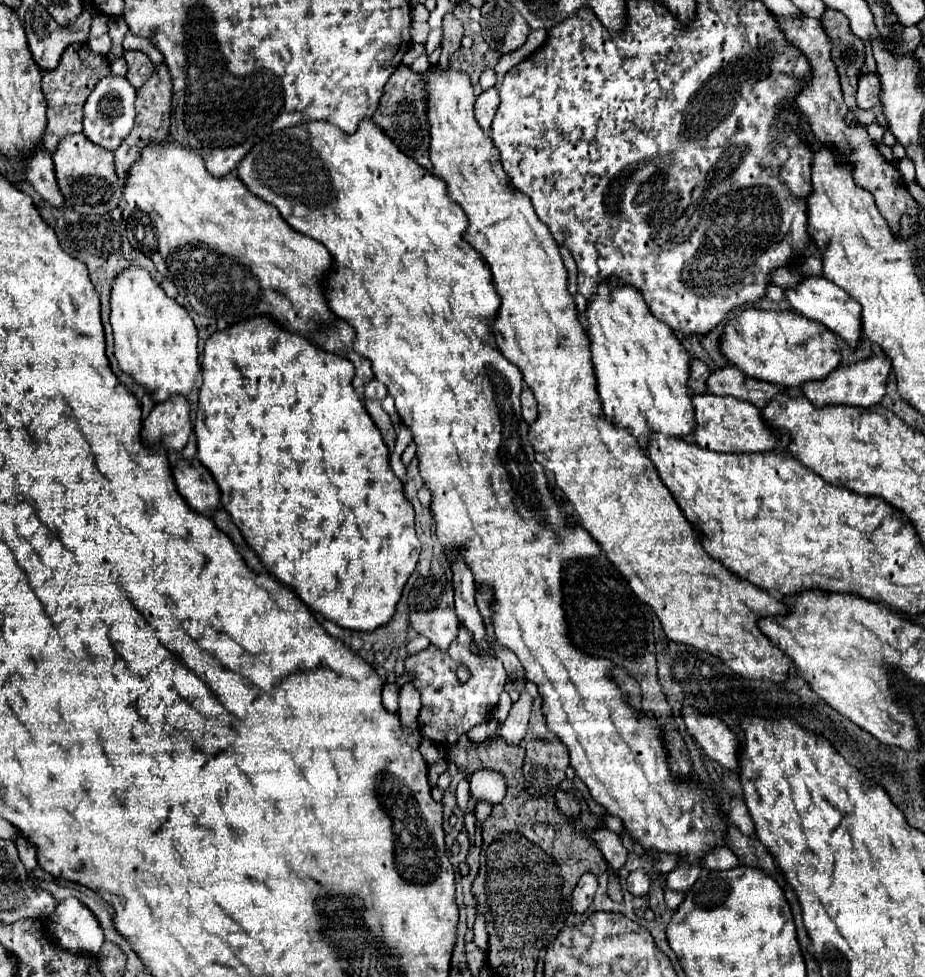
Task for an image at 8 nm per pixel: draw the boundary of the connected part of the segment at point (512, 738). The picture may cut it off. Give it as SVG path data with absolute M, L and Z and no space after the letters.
M522 692L520 700L512 706L508 718L500 724L500 734L508 744L520 744L524 740L528 730L530 706L532 706L532 698Z

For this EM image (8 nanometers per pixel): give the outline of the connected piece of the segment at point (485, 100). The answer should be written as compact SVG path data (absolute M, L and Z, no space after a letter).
M490 88L476 98L476 120L484 132L490 132L490 124L492 124L492 118L496 114L498 102L500 102L500 98L498 98L496 88Z

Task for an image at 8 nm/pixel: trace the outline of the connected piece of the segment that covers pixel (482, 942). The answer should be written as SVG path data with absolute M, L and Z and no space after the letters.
M478 916L478 918L476 918L476 924L474 924L474 944L476 944L482 952L486 952L486 948L488 948L488 932L486 932L486 928L484 928L484 918L482 918L482 916Z

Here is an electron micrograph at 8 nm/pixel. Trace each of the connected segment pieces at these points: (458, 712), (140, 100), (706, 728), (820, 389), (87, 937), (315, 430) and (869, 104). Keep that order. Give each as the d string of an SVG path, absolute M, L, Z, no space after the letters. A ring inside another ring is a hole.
M462 628L458 638L450 644L446 652L430 644L426 650L412 654L404 660L406 674L410 674L410 682L416 686L416 690L420 690L422 698L422 710L418 714L420 734L444 748L456 746L456 740L462 734L466 734L468 730L490 718L492 710L498 704L498 696L508 680L502 662L496 658L476 656L470 650L470 642L472 636L468 634L468 630ZM460 666L466 666L470 670L468 682L458 680L456 670Z
M160 64L160 66L156 66L154 74L146 80L146 84L138 90L138 98L136 98L136 124L134 124L130 136L114 152L116 174L118 174L118 178L122 182L126 182L128 170L140 158L140 150L144 150L144 146L148 146L148 142L166 142L168 140L170 118L172 118L172 80L170 80L168 68L164 64Z
M684 708L682 720L688 728L688 734L712 760L732 772L738 770L738 740L734 732L720 722L720 718L708 718L708 714L696 714L696 710Z
M884 354L870 356L866 360L858 360L850 366L836 368L828 378L824 380L812 380L802 384L802 392L814 406L826 406L826 404L848 404L848 406L874 406L884 398L886 384L890 374L890 360Z
M78 898L62 900L48 922L48 930L54 940L72 954L98 954L104 944L104 930L100 930L100 922L96 922L92 910L80 904Z
M248 318L244 322L230 324L222 332L214 332L204 346L202 360L202 386L198 414L194 420L194 434L198 446L198 460L210 470L220 492L222 506L232 516L234 524L240 528L248 546L260 556L262 564L278 580L296 588L296 594L312 612L322 614L334 624L350 630L374 630L386 624L400 600L402 588L410 574L416 568L420 556L420 540L414 530L414 510L412 504L404 498L402 482L394 476L388 464L388 448L380 436L380 430L372 422L370 414L364 410L364 402L358 398L352 386L354 378L352 362L320 350L314 342L306 340L300 334L286 332L282 326L276 326L270 318Z
M876 74L862 76L858 82L858 106L868 110L880 104L880 78Z

